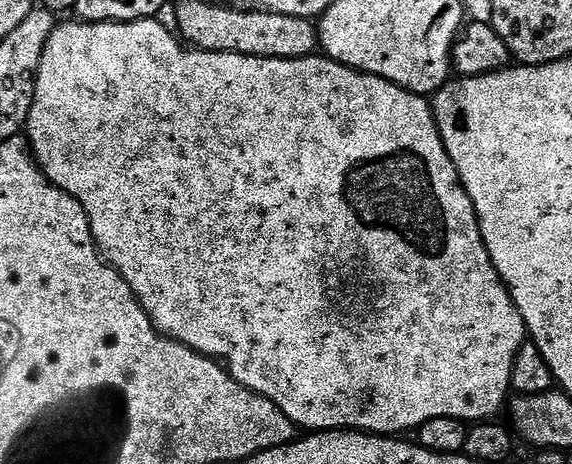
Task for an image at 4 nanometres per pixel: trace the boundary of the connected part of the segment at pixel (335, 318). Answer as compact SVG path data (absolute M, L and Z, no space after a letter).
M139 18L137 22L71 21L61 21L57 25L50 40L46 40L46 48L42 52L42 64L38 68L34 88L34 108L30 108L30 120L26 127L30 153L36 165L40 167L40 173L45 174L53 186L74 196L74 200L82 204L101 258L110 263L122 276L122 280L139 300L142 309L147 312L149 321L154 323L164 337L173 338L175 342L189 346L205 358L222 360L235 382L241 382L246 389L253 390L254 393L270 400L296 427L304 429L305 426L305 431L308 432L354 430L381 436L400 436L403 435L403 430L415 432L422 424L437 420L439 417L450 417L465 424L479 424L495 419L497 417L495 414L505 409L512 390L514 356L518 356L518 348L522 348L522 344L526 341L524 321L490 260L490 252L486 252L474 204L464 191L464 185L460 182L458 172L446 152L444 141L436 127L436 117L432 115L431 101L427 97L404 90L401 86L373 74L352 70L323 56L259 58L249 54L185 48L181 39L171 29L168 31L156 18Z

